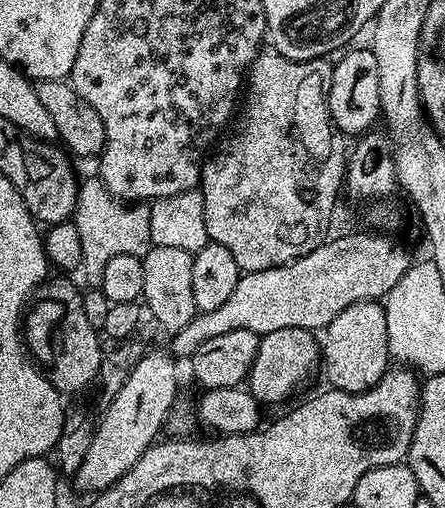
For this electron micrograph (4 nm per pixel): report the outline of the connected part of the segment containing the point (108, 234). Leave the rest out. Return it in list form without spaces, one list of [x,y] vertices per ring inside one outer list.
[[[83,178],[78,184],[78,200],[74,206],[72,222],[80,235],[80,246],[83,254],[81,273],[94,281],[101,280],[104,265],[116,257],[116,253],[132,253],[139,257],[148,254],[151,249],[149,233],[150,208],[146,205],[131,205],[117,199],[102,184],[101,178]]]

